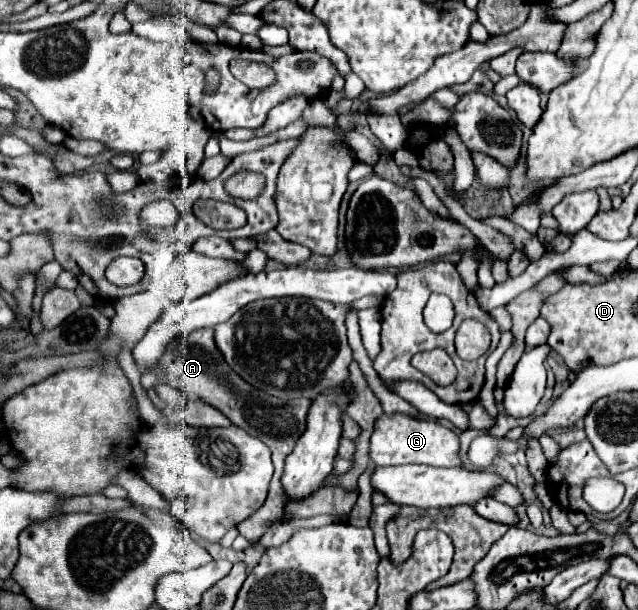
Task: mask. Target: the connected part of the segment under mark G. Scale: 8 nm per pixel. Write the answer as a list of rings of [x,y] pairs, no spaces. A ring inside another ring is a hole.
[[[382,414],[370,440],[370,458],[376,466],[402,466],[402,464],[430,464],[430,466],[462,466],[458,434],[434,420],[418,420],[406,414]]]

